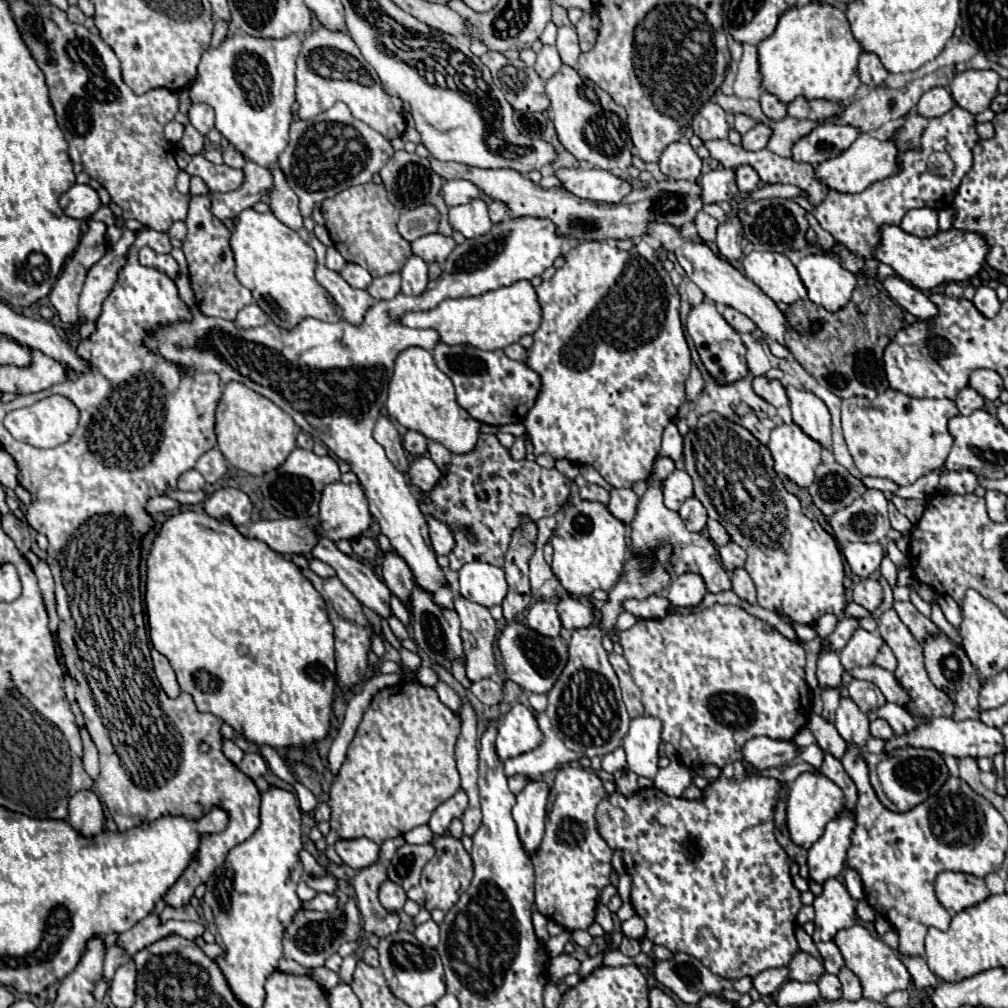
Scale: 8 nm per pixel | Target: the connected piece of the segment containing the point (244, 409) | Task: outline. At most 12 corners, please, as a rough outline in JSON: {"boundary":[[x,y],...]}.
{"boundary":[[241,382],[217,408],[219,450],[259,476],[295,448],[293,418]]}

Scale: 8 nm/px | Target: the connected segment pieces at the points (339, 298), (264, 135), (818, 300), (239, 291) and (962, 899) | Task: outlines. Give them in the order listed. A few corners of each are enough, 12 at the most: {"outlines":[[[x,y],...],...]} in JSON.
{"outlines":[[[313,236],[315,276],[341,306],[343,318],[361,326],[375,304],[367,290],[351,288],[325,268],[325,246]],[[233,34],[189,88],[215,128],[271,170],[269,206],[303,228],[279,168],[301,38]],[[807,254],[797,272],[825,310],[851,300],[855,274],[829,254]],[[191,196],[183,252],[203,314],[253,302],[235,276],[231,230]],[[941,872],[939,902],[961,912],[991,896],[983,878]]]}

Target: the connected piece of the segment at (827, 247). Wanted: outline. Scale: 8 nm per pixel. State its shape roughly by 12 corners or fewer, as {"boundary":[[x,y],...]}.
{"boundary":[[807,214],[811,228],[817,234],[821,250],[829,252],[835,248],[835,238],[825,232],[813,214]]}

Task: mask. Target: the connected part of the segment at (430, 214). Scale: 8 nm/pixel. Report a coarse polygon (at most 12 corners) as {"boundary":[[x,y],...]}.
{"boundary":[[435,206],[403,210],[397,228],[407,242],[437,232]]}

